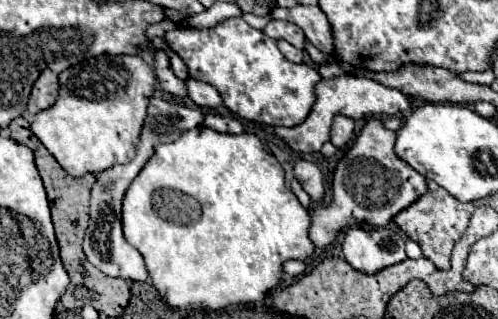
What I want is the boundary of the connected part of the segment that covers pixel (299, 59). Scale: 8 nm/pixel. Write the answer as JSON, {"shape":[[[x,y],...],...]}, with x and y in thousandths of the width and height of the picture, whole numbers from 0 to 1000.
{"shape":[[[556,129],[556,141],[560,141],[564,166],[568,166],[580,191],[588,191],[588,197],[608,197],[608,160],[604,160],[604,154],[588,147],[588,141],[576,135],[576,129]]]}

